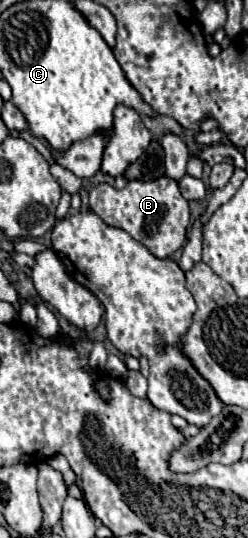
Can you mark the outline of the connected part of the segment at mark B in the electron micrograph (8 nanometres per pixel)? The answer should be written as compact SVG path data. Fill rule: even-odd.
M167 176L151 182L131 180L123 190L117 190L109 184L97 184L89 192L89 210L95 212L107 226L125 230L157 258L169 258L185 244L187 226L191 222L187 200L181 196L177 182Z

